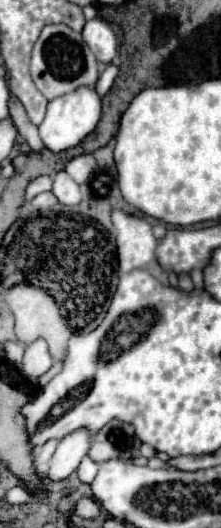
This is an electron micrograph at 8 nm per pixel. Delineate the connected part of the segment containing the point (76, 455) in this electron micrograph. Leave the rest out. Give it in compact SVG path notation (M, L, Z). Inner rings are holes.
M77 429L77 433L69 433L69 437L63 437L59 441L55 455L51 457L47 479L53 481L67 479L79 467L81 459L89 453L91 441L93 441L93 433L89 433L89 429Z

